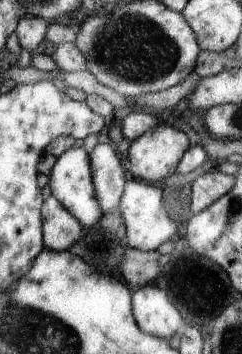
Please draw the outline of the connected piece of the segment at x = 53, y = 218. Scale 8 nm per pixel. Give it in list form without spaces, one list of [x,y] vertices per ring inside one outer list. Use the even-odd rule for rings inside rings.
[[[52,195],[45,200],[43,210],[45,224],[45,248],[51,251],[62,252],[69,251],[73,244],[76,244],[83,238],[83,227]]]

